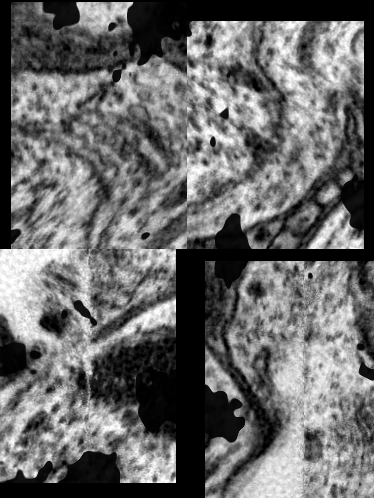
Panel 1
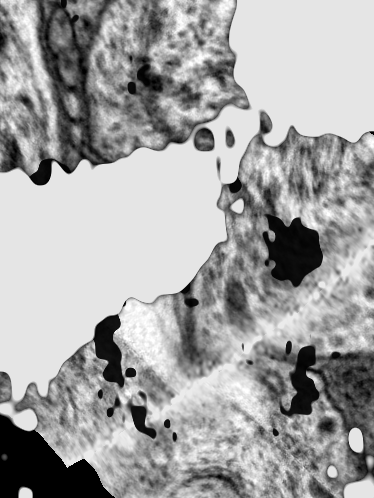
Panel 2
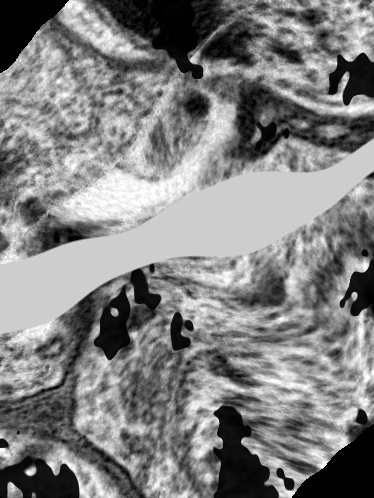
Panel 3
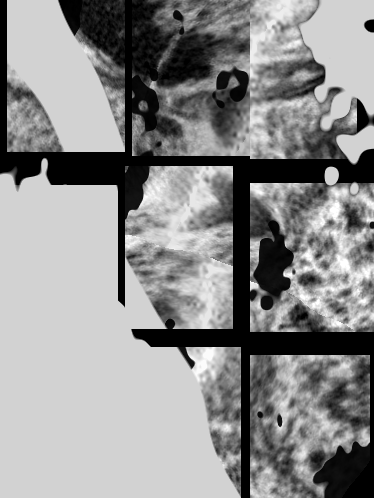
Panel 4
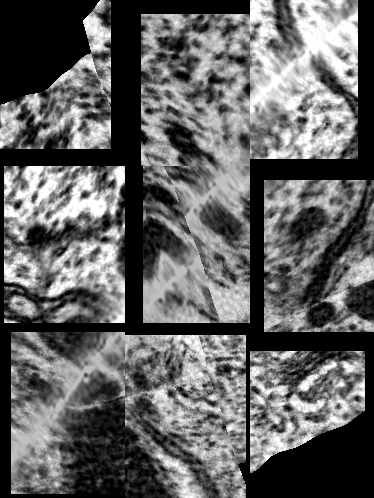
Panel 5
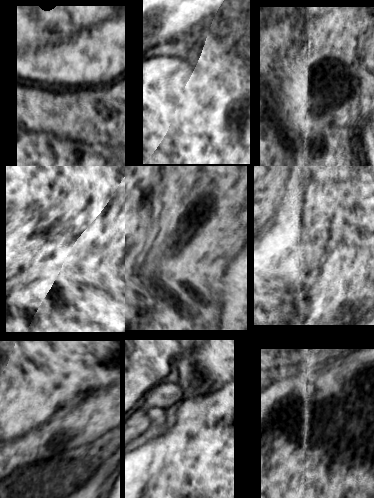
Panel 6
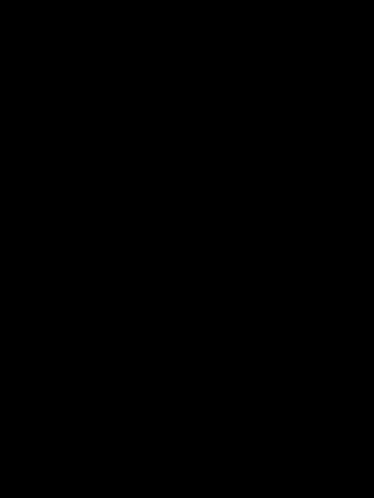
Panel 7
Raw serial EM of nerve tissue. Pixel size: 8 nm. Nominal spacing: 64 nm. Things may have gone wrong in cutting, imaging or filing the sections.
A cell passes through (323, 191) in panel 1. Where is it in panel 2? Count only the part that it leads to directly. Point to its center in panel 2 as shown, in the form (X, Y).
(71, 103)

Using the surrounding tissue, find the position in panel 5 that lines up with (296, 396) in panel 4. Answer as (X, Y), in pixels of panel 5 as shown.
(214, 96)

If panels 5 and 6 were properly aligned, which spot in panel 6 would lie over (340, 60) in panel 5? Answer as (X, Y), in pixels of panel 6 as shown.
(96, 63)

